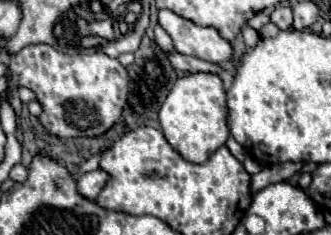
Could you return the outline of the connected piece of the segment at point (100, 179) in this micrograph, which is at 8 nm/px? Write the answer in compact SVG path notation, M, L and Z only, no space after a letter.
M96 168L96 170L92 170L92 172L86 172L86 174L82 174L82 176L78 178L78 192L80 192L82 196L94 200L94 198L100 194L100 190L106 186L108 178L110 178L108 172L104 172L104 170L100 170L100 168Z

